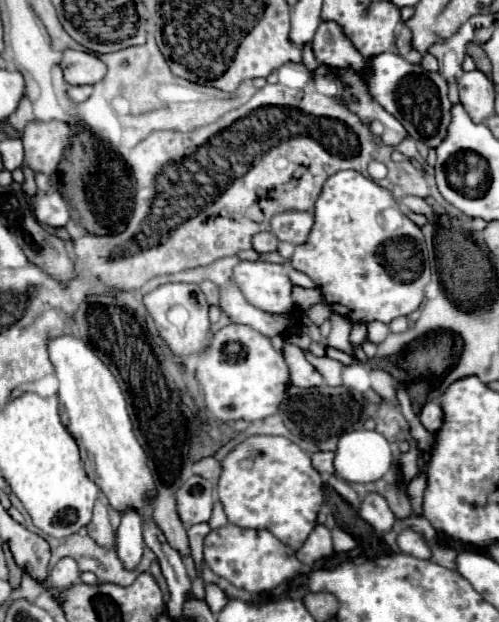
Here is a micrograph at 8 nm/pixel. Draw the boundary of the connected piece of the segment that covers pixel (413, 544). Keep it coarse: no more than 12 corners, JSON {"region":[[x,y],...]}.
{"region":[[411,527],[397,535],[403,553],[431,559],[423,535]]}

